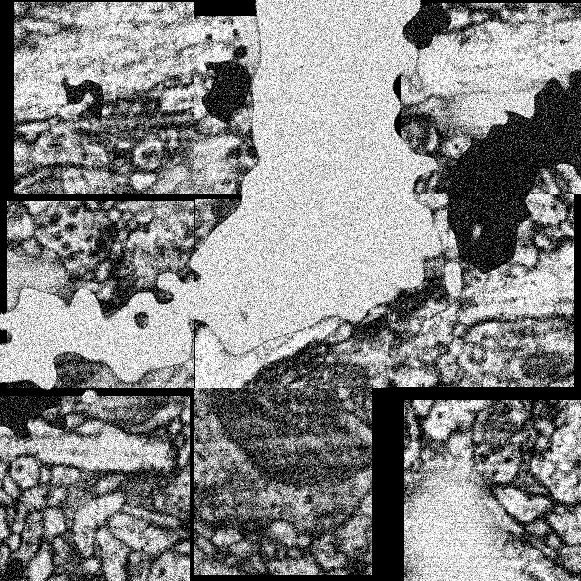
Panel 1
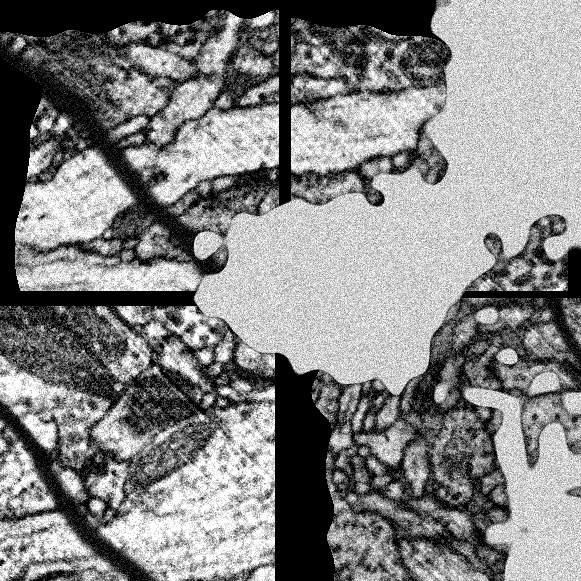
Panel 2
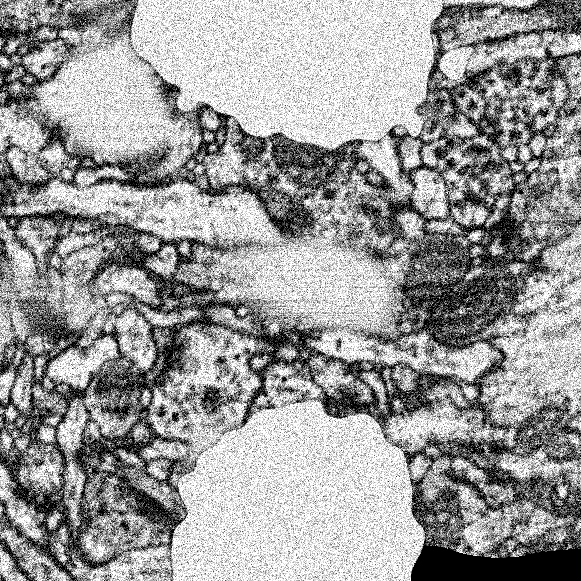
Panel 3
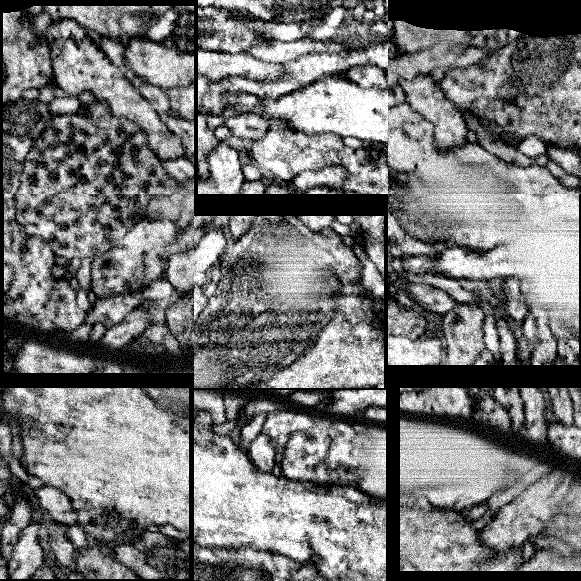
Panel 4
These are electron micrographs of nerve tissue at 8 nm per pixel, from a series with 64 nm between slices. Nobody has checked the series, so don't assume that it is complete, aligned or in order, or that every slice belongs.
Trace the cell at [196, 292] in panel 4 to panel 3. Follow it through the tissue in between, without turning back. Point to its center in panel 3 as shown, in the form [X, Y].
[408, 150]

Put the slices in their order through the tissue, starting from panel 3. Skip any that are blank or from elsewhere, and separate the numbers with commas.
3, 1, 2, 4

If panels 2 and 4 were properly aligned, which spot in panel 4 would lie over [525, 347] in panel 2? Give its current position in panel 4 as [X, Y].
[423, 327]

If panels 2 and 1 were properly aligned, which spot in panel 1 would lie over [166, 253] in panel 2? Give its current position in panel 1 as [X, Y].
[101, 419]

